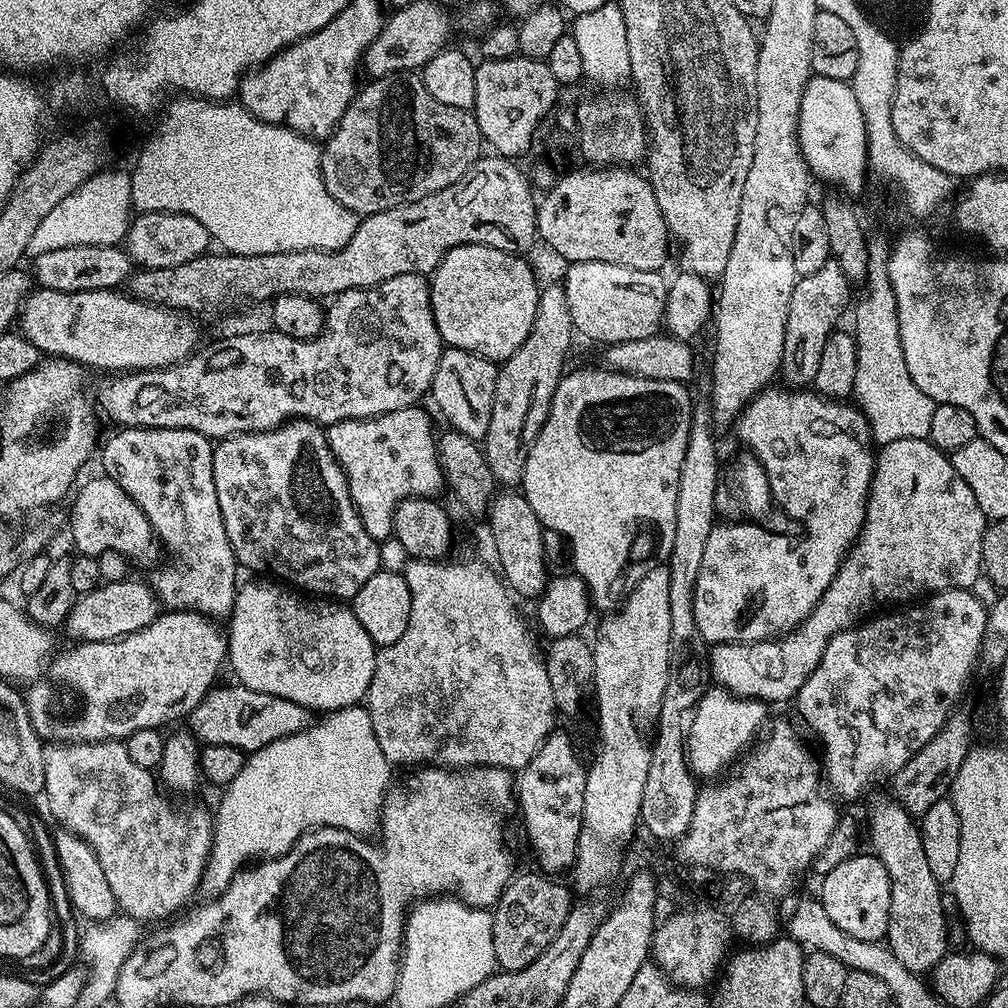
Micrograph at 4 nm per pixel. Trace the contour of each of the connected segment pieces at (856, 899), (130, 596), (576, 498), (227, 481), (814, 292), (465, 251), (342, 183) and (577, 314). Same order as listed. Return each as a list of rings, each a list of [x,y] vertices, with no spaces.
[[[857,854],[846,862],[838,862],[830,874],[819,881],[818,899],[838,929],[854,938],[883,941],[890,922],[890,874],[874,854]]]
[[[125,578],[101,583],[99,588],[77,595],[74,606],[62,625],[72,642],[106,642],[120,640],[155,622],[162,605],[147,583]]]
[[[603,366],[597,368],[576,368],[565,371],[560,377],[558,386],[554,390],[554,398],[550,402],[550,412],[538,438],[528,451],[524,478],[522,481],[522,495],[524,500],[534,510],[538,522],[544,528],[549,528],[563,536],[567,547],[570,549],[570,564],[575,575],[582,578],[582,582],[588,587],[588,598],[593,609],[611,613],[624,603],[625,596],[631,592],[632,587],[648,573],[650,564],[642,557],[636,556],[640,552],[640,535],[649,532],[652,535],[652,552],[660,558],[667,557],[672,548],[674,538],[674,510],[678,510],[678,478],[682,474],[682,462],[686,458],[686,442],[690,438],[690,426],[692,425],[692,409],[694,400],[688,397],[685,385],[681,382],[666,382],[654,378],[638,378],[625,372],[613,372],[612,369]]]
[[[293,418],[288,423],[281,424],[279,428],[271,428],[269,432],[243,432],[237,436],[227,436],[225,440],[219,441],[213,447],[212,461],[214,462],[214,490],[218,490],[218,510],[222,510],[226,538],[230,538],[237,565],[241,569],[249,568],[252,572],[260,572],[256,574],[267,574],[269,577],[279,578],[305,593],[315,594],[320,598],[335,598],[340,602],[351,601],[352,597],[358,594],[358,590],[366,586],[366,581],[374,578],[374,574],[381,571],[381,545],[374,538],[370,538],[370,534],[366,532],[366,526],[362,526],[362,518],[350,498],[346,474],[340,469],[336,456],[330,450],[328,433],[321,425],[313,420]]]
[[[831,258],[826,262],[826,266],[822,266],[822,270],[814,270],[814,274],[806,274],[797,279],[794,294],[790,294],[790,310],[786,314],[786,332],[778,373],[779,379],[789,389],[807,389],[814,374],[818,374],[818,361],[822,359],[826,338],[832,336],[837,327],[836,319],[848,304],[848,291],[850,285],[846,274]]]
[[[463,244],[451,248],[440,260],[435,272],[430,276],[432,290],[432,313],[438,326],[441,341],[449,348],[461,348],[478,354],[493,362],[503,362],[526,342],[530,326],[538,310],[541,285],[536,284],[536,276],[523,255],[506,250],[494,250],[494,246]]]
[[[415,71],[395,72],[389,76],[377,76],[357,91],[346,114],[337,122],[320,149],[320,173],[322,182],[334,198],[346,210],[363,218],[414,202],[426,194],[446,190],[482,155],[482,137],[475,115],[467,108],[446,106],[426,90],[423,79]]]
[[[578,262],[567,265],[568,273],[562,277],[566,290],[566,302],[570,306],[570,318],[573,329],[592,340],[597,340],[600,346],[617,344],[618,342],[638,342],[661,331],[666,310],[666,294],[669,281],[664,280],[663,271],[634,270],[630,266],[618,266],[614,262]]]

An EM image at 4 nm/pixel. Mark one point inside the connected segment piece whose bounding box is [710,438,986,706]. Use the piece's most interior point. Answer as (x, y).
(922, 534)

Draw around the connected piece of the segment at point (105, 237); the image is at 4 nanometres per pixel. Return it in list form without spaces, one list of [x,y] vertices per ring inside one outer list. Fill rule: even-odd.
[[[97,171],[80,186],[46,218],[42,218],[42,226],[38,226],[34,248],[36,252],[46,250],[66,250],[68,244],[89,244],[90,246],[119,245],[128,234],[128,225],[134,219],[132,206],[132,178],[127,171]]]

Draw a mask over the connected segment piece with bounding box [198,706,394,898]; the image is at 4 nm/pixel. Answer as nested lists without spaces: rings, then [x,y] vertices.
[[[364,706],[339,708],[337,712],[321,715],[298,734],[270,742],[270,746],[251,753],[238,778],[223,789],[220,805],[214,808],[212,854],[200,879],[199,895],[219,896],[245,866],[286,854],[300,836],[314,828],[341,828],[362,837],[372,834],[368,832],[375,828],[377,831],[382,824],[384,798],[393,783],[392,772],[393,765],[389,764],[386,754],[382,754],[378,738],[374,738],[374,722],[370,722],[370,714]]]

